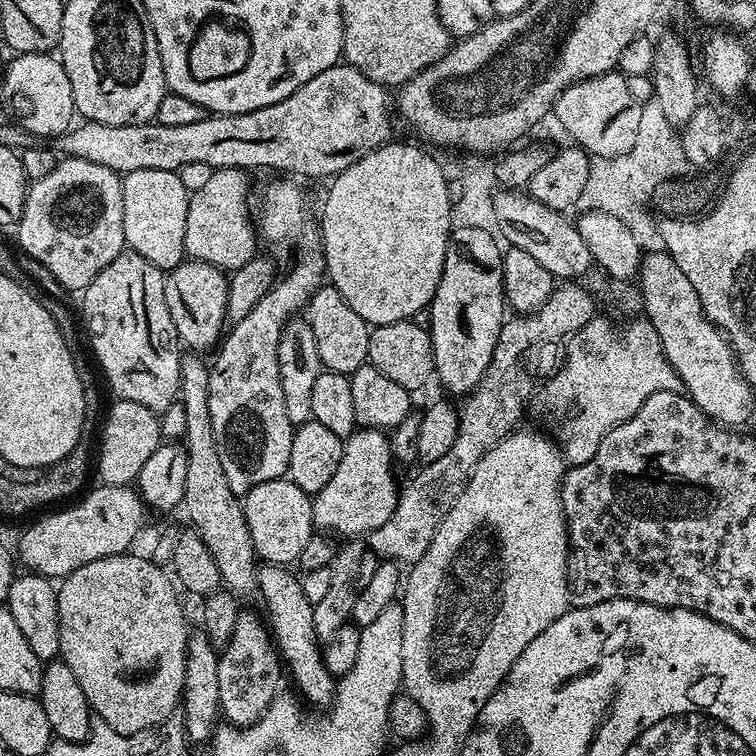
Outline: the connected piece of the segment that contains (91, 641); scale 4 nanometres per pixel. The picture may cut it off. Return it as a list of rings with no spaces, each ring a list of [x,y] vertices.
[[[121,554],[118,556],[107,556],[98,558],[94,562],[86,562],[86,566],[78,566],[68,576],[59,581],[56,597],[58,598],[58,634],[60,635],[60,655],[70,670],[74,670],[74,678],[78,678],[78,686],[82,686],[82,694],[86,694],[88,707],[92,709],[95,719],[101,724],[110,726],[123,736],[136,736],[140,732],[155,730],[157,726],[163,724],[165,720],[173,719],[178,705],[181,703],[184,694],[184,679],[186,678],[186,650],[188,649],[188,638],[190,627],[184,621],[184,608],[180,605],[180,600],[176,597],[173,581],[168,581],[168,576],[163,572],[165,570],[159,563],[151,558],[143,560],[140,556],[133,554]]]

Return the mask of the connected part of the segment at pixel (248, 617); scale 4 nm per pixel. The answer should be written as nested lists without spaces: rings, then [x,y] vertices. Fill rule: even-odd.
[[[248,610],[241,611],[228,644],[219,653],[218,698],[225,720],[233,728],[249,728],[268,713],[278,695],[282,659],[269,631],[269,625]]]

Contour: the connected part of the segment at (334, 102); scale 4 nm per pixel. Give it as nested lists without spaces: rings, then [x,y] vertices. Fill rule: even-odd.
[[[341,62],[330,66],[330,70],[322,70],[322,74],[310,78],[306,86],[298,86],[298,90],[290,94],[290,98],[282,98],[282,102],[274,102],[274,106],[262,106],[253,112],[243,112],[233,116],[208,114],[202,122],[193,122],[190,126],[166,126],[155,122],[110,126],[89,120],[77,123],[55,137],[54,148],[61,157],[73,156],[82,158],[86,162],[98,162],[98,166],[106,166],[121,174],[134,170],[174,172],[190,162],[206,162],[206,166],[214,170],[273,168],[276,171],[273,173],[291,174],[296,178],[301,178],[300,176],[335,178],[354,162],[362,159],[366,153],[381,148],[393,139],[394,100],[391,95],[388,97],[388,92],[389,89],[385,85],[366,78],[366,74],[362,74],[351,64]]]

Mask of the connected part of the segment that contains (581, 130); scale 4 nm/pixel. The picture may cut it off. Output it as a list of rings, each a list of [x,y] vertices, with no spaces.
[[[613,70],[572,84],[556,100],[554,117],[585,152],[593,156],[624,156],[637,141],[641,105],[630,94],[625,77]]]

